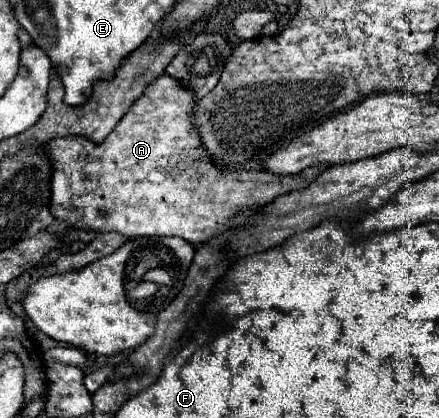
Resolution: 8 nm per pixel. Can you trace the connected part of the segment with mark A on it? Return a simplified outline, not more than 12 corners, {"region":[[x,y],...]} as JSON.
{"region":[[161,75],[101,145],[47,143],[73,229],[205,243],[305,189],[219,169]]}

